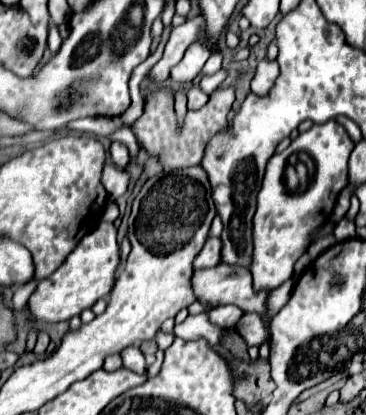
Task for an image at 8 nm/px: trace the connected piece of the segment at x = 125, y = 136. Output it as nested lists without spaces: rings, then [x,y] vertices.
[[[122,128],[122,130],[114,132],[114,134],[110,136],[110,140],[120,140],[122,144],[126,144],[126,146],[128,146],[128,150],[130,150],[130,156],[132,156],[132,158],[136,158],[136,156],[138,156],[138,152],[140,152],[138,142],[136,142],[136,136],[132,134],[132,130],[130,130],[130,128]]]

